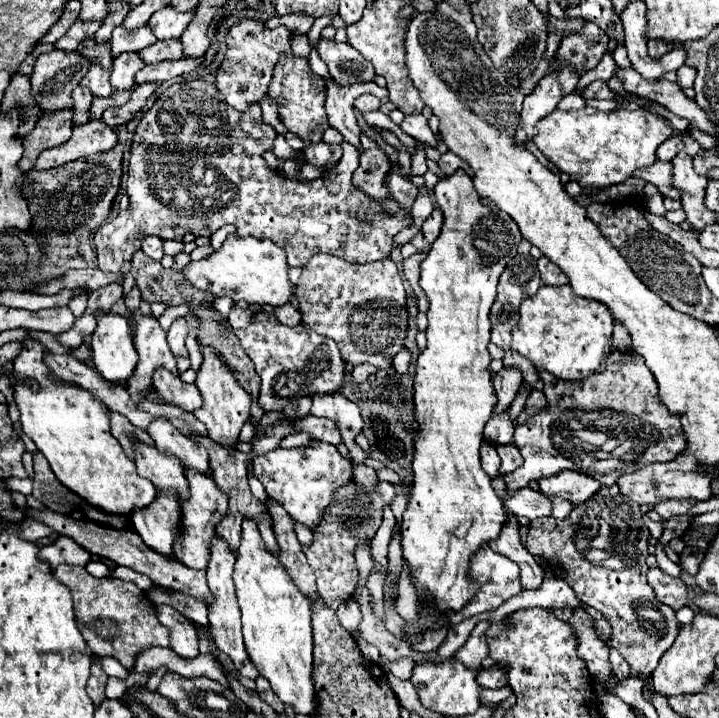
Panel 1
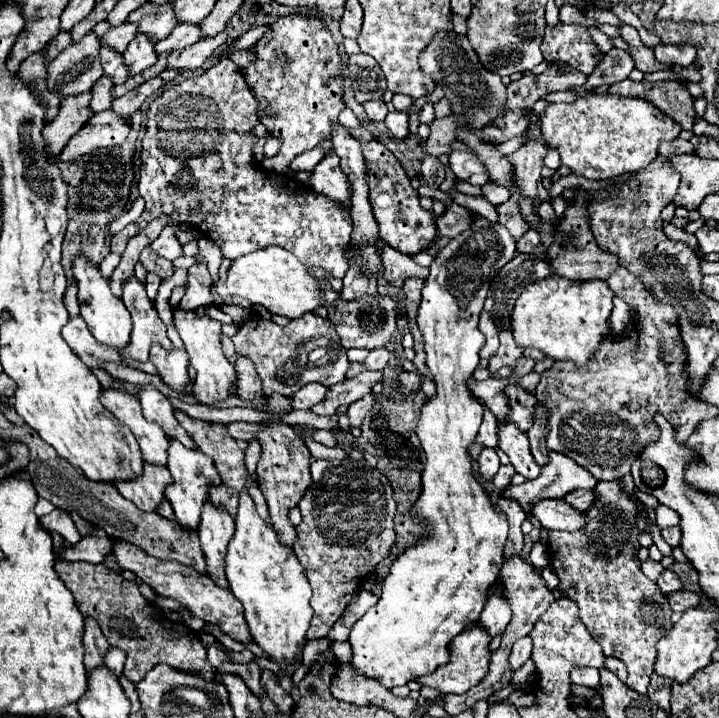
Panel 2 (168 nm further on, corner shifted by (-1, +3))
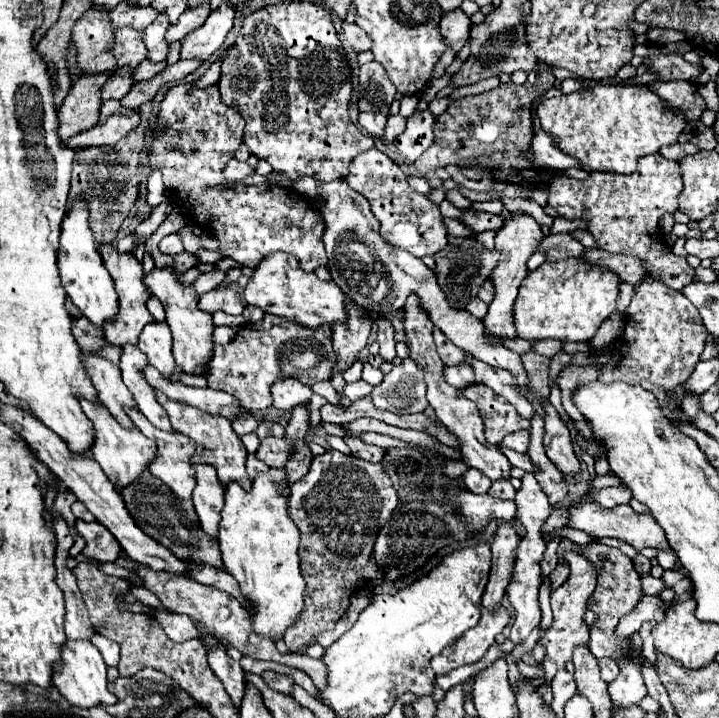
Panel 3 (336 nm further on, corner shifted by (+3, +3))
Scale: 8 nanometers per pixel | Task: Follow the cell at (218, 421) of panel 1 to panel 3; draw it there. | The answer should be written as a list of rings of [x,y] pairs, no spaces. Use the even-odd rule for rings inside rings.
[[[155,267],[151,273],[143,275],[143,283],[165,307],[165,313],[167,313],[165,321],[171,327],[171,333],[173,333],[175,363],[181,365],[183,371],[187,371],[187,373],[193,373],[193,369],[197,365],[207,365],[211,355],[213,355],[211,333],[213,333],[215,325],[211,321],[211,315],[197,307],[199,297],[193,295],[193,285],[183,285],[179,281],[179,275],[175,273],[175,269],[169,269],[169,267],[165,267],[165,269]]]

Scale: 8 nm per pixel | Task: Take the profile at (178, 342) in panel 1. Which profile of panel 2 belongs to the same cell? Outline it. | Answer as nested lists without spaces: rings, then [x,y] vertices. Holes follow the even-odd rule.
[[[195,263],[189,269],[189,281],[187,281],[187,291],[181,299],[181,303],[177,305],[177,309],[185,309],[185,311],[193,311],[201,305],[207,305],[213,301],[213,295],[209,291],[211,287],[211,275],[205,263]]]

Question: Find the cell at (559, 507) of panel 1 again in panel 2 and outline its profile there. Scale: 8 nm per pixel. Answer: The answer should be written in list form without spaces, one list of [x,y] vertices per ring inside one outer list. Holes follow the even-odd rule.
[[[579,489],[579,491],[567,493],[567,495],[563,497],[563,501],[567,501],[567,505],[571,505],[571,507],[577,509],[577,511],[587,511],[587,509],[591,507],[593,499],[595,499],[595,491],[593,491],[593,489],[591,489],[591,491]]]

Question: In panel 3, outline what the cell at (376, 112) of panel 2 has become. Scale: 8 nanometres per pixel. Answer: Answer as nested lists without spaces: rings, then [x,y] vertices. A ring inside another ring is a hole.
[[[377,111],[359,113],[359,125],[373,137],[383,137],[385,123],[387,123],[387,117],[383,113],[377,113]]]

